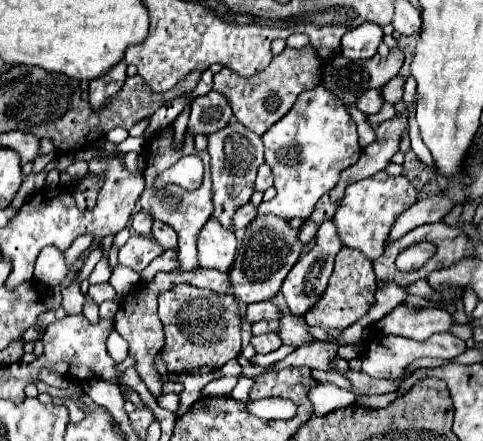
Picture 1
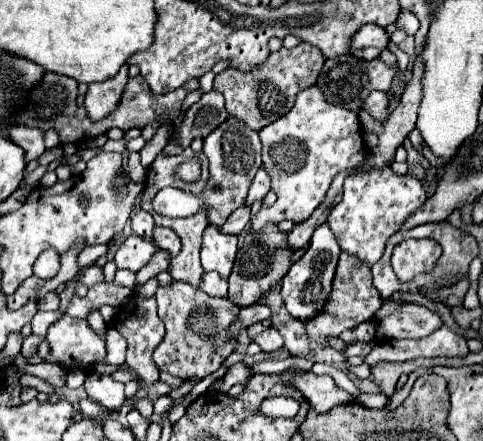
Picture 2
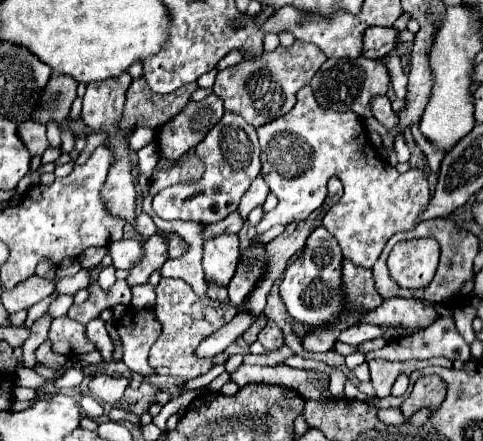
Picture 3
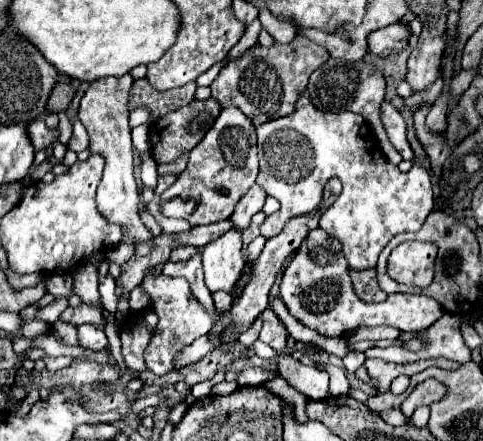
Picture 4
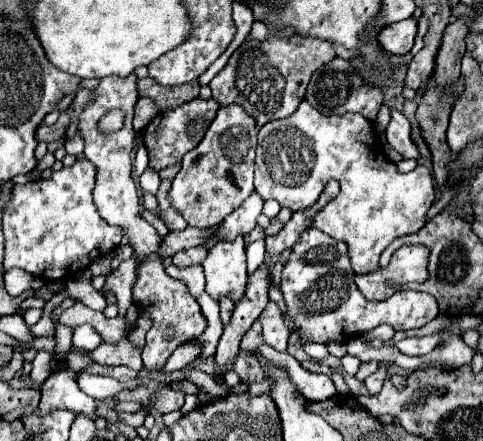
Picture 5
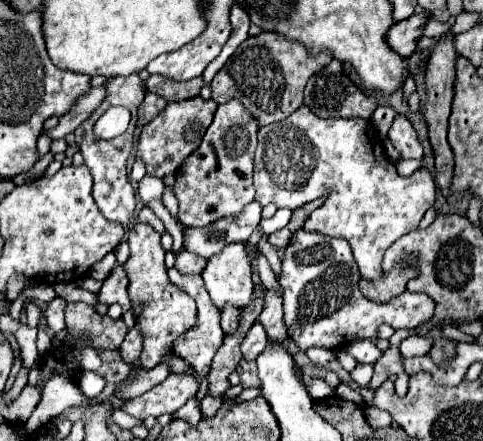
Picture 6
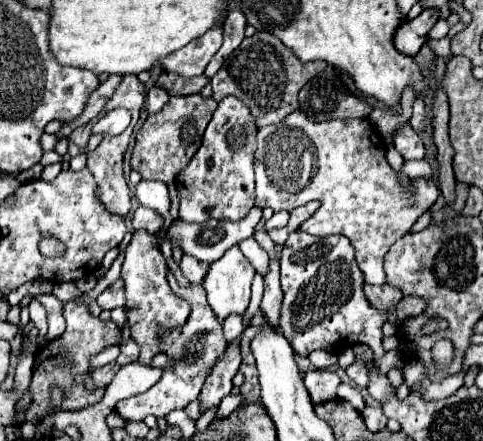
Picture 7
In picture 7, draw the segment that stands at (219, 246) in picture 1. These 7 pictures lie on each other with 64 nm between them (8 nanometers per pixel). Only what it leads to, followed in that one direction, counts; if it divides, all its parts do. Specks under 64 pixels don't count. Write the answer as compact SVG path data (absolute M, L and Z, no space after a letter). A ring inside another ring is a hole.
M232 246L220 260L210 264L210 272L204 278L204 290L208 304L220 322L230 314L244 314L250 302L250 286L256 270L248 264L248 258L238 246Z

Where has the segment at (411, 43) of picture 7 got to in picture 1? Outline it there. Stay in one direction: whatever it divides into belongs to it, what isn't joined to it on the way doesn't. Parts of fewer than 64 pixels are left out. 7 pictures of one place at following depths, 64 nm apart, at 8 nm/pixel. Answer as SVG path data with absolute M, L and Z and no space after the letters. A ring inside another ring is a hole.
M362 24L354 32L348 32L342 40L342 54L350 60L372 58L382 44L382 28L376 24Z

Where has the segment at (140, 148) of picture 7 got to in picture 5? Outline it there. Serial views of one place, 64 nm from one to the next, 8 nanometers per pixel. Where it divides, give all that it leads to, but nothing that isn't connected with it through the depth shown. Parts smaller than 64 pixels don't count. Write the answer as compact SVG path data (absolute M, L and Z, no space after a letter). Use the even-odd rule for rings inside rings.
M194 98L192 102L186 102L178 108L160 112L144 130L142 130L142 140L144 146L148 150L148 158L150 158L150 168L154 168L156 172L174 166L182 160L182 156L186 152L190 152L202 138L204 132L208 130L208 124L214 120L216 110L218 110L218 102L216 100L202 100L202 98Z

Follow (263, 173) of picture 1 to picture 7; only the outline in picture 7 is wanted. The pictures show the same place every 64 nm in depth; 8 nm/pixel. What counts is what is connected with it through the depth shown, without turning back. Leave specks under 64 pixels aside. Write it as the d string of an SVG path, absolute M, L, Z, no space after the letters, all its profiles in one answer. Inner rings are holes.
M252 208L250 214L244 218L244 220L238 220L238 222L230 222L230 220L208 220L204 224L188 224L184 220L176 220L172 222L172 226L168 228L168 238L172 242L172 246L176 244L184 254L190 254L194 256L196 260L200 262L216 262L230 246L238 244L240 240L244 238L250 238L252 232L254 232L254 226L260 222L262 218L262 210L260 208Z

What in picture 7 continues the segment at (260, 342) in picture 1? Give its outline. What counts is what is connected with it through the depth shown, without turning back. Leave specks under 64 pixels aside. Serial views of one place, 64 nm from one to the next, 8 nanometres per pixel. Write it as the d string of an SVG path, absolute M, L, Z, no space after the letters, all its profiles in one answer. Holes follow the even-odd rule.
M270 260L268 272L264 274L264 298L262 298L260 310L262 310L262 314L266 316L268 324L274 326L274 328L278 328L280 304L282 304L282 290L280 290L278 260Z

